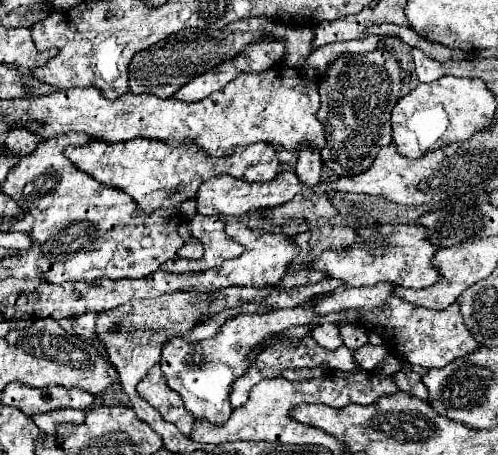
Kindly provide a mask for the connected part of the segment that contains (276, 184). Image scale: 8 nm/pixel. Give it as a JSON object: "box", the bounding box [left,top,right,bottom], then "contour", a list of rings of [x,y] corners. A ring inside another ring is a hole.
{"box":[195,172,311,216],"contour":[[[283,172],[277,174],[273,180],[269,182],[245,182],[233,176],[217,176],[217,178],[209,178],[205,180],[195,196],[197,202],[197,212],[199,214],[227,214],[227,216],[243,216],[249,212],[257,212],[259,208],[273,208],[273,206],[281,206],[285,202],[289,202],[295,194],[303,194],[305,198],[311,194],[311,188],[307,188],[297,176],[295,172]]]}

